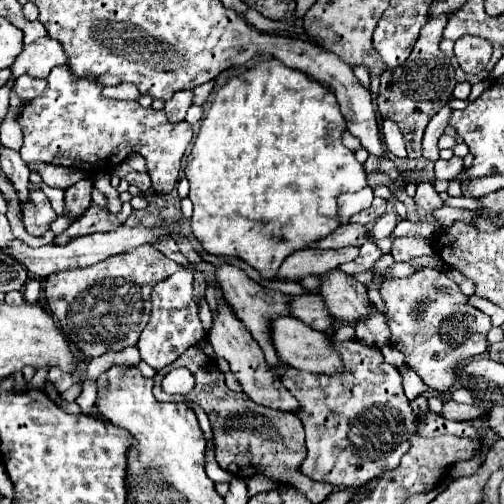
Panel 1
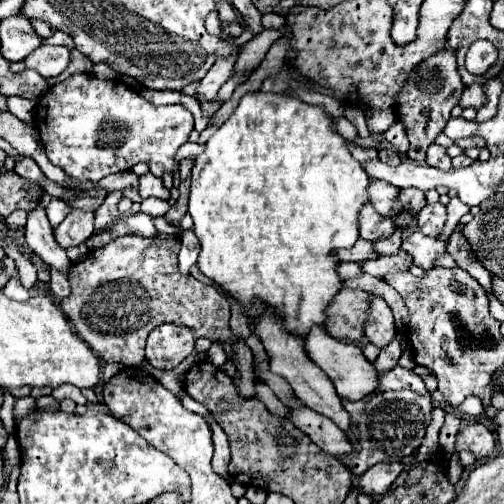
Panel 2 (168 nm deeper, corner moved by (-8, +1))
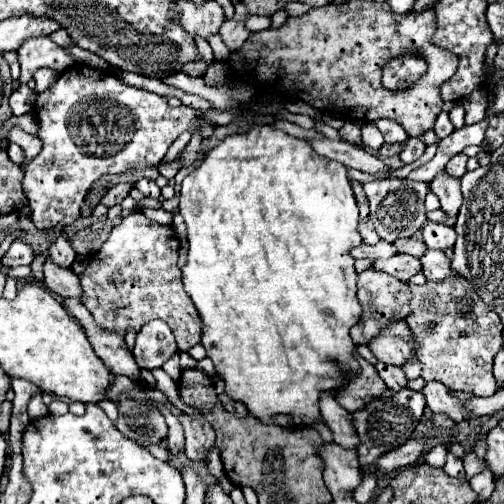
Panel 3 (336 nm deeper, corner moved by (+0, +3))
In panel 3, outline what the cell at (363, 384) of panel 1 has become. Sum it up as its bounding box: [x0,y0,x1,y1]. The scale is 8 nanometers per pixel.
[352,388,426,466]

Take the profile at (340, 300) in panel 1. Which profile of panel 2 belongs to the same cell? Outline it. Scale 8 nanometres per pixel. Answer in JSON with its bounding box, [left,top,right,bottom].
[366,296,396,348]

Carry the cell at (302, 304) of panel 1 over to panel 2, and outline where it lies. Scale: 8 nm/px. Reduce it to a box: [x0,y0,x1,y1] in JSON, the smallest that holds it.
[326,288,374,342]

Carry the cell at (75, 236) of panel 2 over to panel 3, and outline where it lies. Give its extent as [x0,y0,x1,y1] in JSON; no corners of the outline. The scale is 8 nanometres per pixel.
[50,232,76,268]

